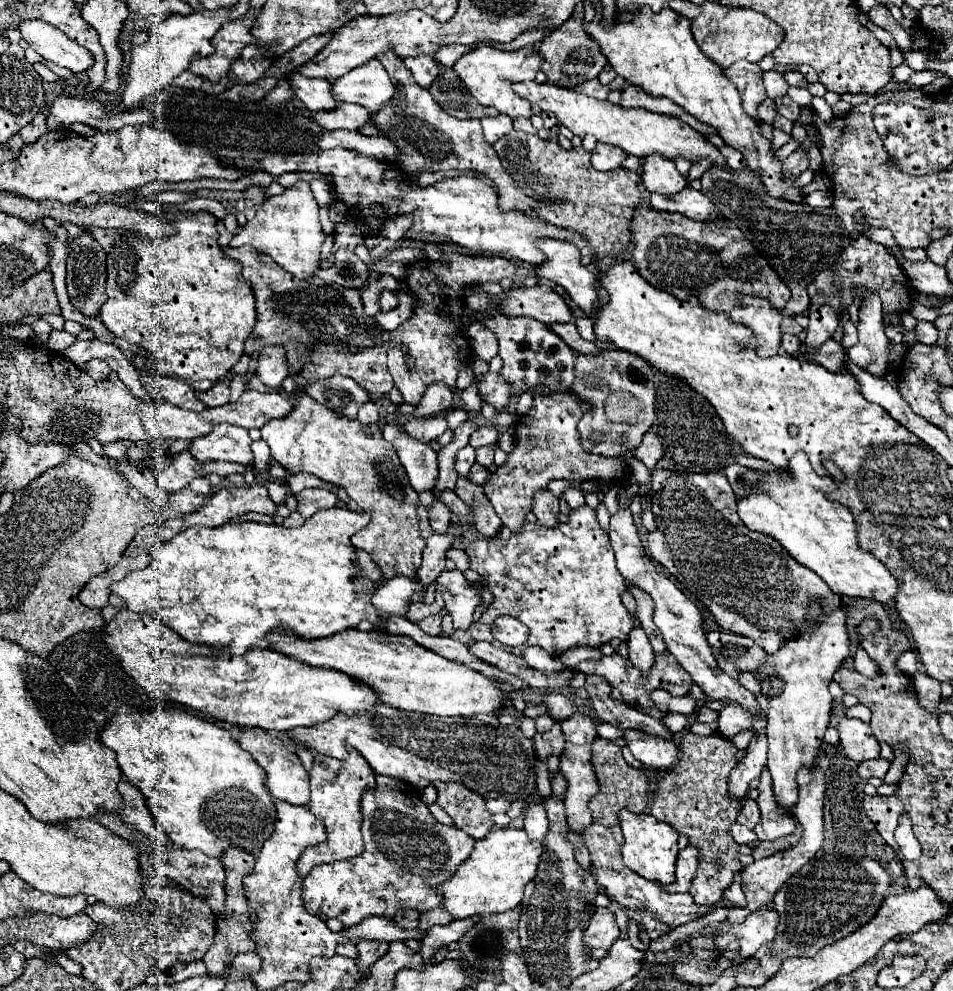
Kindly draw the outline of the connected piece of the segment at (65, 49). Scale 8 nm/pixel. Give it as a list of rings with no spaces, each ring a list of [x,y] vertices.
[[[28,20],[18,26],[22,30],[24,40],[28,40],[30,48],[34,48],[44,60],[54,62],[72,70],[74,74],[86,72],[94,64],[94,54],[80,46],[78,42],[70,40],[58,28],[42,22],[42,20]]]

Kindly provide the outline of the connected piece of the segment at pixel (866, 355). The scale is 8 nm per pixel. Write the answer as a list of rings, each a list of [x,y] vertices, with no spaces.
[[[870,294],[862,300],[860,306],[860,324],[858,324],[858,344],[852,346],[846,354],[848,358],[868,370],[870,374],[882,378],[888,370],[888,338],[882,326],[882,302],[876,294]]]

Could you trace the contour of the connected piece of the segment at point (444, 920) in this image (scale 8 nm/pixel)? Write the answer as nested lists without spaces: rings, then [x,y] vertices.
[[[438,906],[438,908],[432,908],[432,910],[422,912],[422,916],[420,916],[420,926],[418,926],[418,928],[430,930],[430,928],[436,926],[436,924],[450,924],[452,920],[454,920],[452,914],[448,914],[442,906]]]

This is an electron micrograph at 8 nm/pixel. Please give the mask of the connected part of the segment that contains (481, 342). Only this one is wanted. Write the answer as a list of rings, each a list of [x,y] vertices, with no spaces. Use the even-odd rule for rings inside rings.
[[[472,322],[466,328],[466,338],[470,338],[470,346],[474,350],[474,356],[490,362],[498,354],[498,340],[490,330],[484,326],[478,326],[478,322]]]

